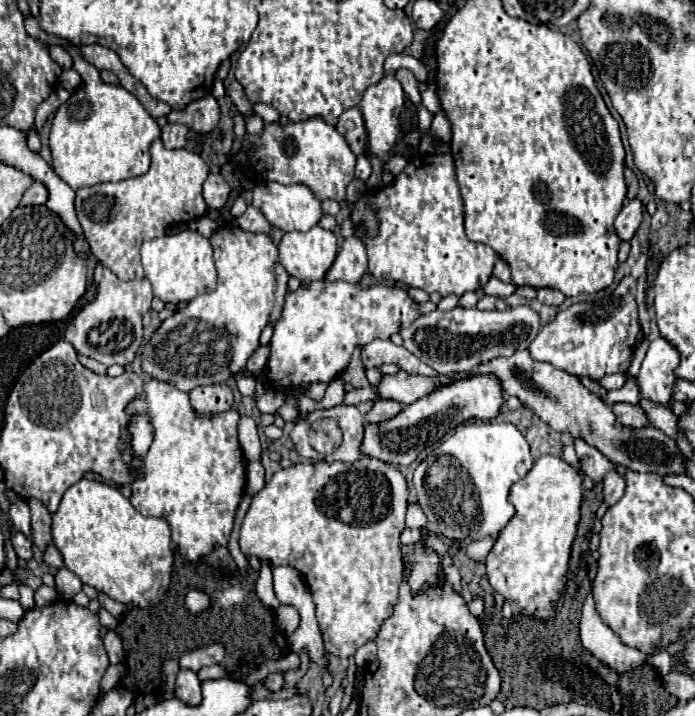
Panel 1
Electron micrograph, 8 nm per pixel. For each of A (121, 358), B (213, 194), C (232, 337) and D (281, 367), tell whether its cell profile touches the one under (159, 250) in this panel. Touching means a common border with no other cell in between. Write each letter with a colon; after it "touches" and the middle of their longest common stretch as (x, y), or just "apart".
A: touches (150, 285)
B: apart
C: touches (216, 276)
D: apart

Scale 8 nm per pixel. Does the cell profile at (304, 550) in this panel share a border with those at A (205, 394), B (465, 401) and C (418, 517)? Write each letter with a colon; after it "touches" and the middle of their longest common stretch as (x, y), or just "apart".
A: apart
B: touches (383, 461)
C: touches (405, 515)

